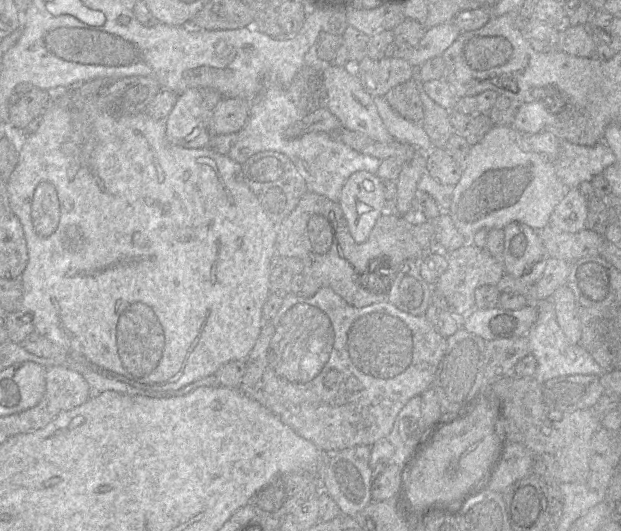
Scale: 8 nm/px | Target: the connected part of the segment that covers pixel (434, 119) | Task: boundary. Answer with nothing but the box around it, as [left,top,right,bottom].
[413,73,454,148]

